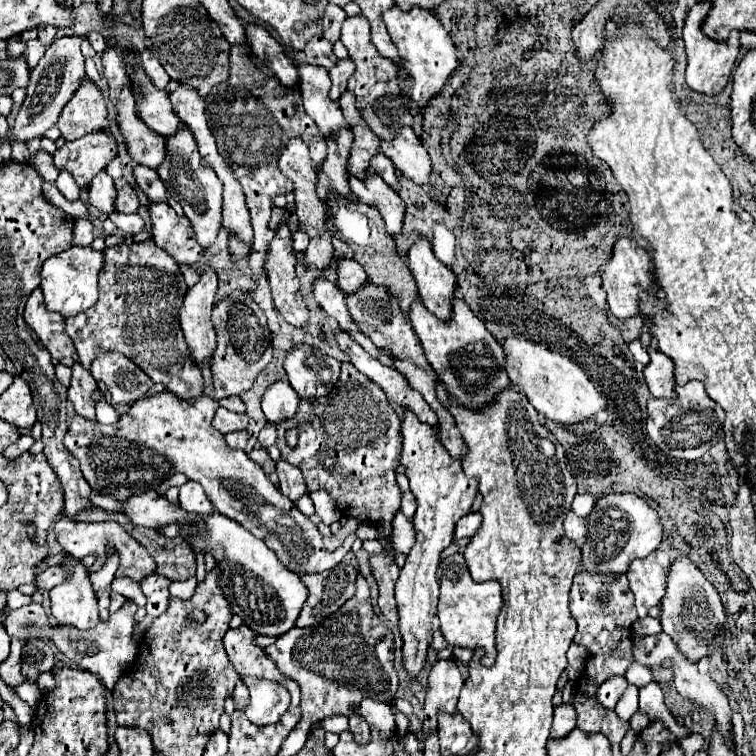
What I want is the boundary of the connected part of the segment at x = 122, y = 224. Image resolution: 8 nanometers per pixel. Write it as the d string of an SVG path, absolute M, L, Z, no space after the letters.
M113 211L109 213L109 219L117 225L117 229L125 235L135 235L139 231L143 231L143 219L139 217L139 213L119 213L119 211Z

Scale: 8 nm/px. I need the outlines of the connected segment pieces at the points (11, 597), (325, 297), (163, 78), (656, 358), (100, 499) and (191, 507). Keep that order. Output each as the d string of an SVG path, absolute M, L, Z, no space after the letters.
M13 589L13 591L7 591L7 603L9 603L11 607L21 607L21 605L31 603L31 597L19 593L17 589Z
M323 277L315 279L313 281L313 297L319 303L319 307L339 323L339 327L343 331L357 329L357 325L349 317L349 311L345 309L345 299L343 299L345 293L335 283L331 283L329 279L323 279Z
M143 51L143 53L139 55L139 59L141 59L141 67L143 67L145 73L151 77L151 81L155 83L155 87L165 89L165 87L169 85L171 77L169 77L167 71L161 67L161 63L153 57L153 53L151 53L151 51Z
M649 347L647 351L651 361L643 369L643 377L651 395L665 397L665 399L675 397L677 393L675 393L675 379L673 379L673 361L653 347Z
M91 490L90 501L94 506L108 511L122 512L121 502L113 498L111 495L105 495L96 490Z
M185 481L179 487L179 505L189 513L199 513L199 515L211 515L215 511L211 501L205 497L201 485L197 485L197 481Z

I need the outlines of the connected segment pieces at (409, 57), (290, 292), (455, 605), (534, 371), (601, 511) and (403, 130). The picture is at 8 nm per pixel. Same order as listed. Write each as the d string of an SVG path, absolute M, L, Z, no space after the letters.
M391 7L383 13L383 21L387 25L393 45L399 51L399 89L419 107L425 107L437 93L441 93L451 73L457 69L457 47L453 45L449 33L443 29L441 21L431 11L419 7L413 7L411 11Z
M287 223L279 225L275 237L267 247L265 271L269 275L275 309L287 319L287 323L303 327L309 319L309 311L299 293L299 279L295 275L295 253Z
M461 553L455 557L447 557L443 561L443 575L441 575L441 595L439 595L439 619L441 631L449 645L453 647L481 647L485 649L485 656L481 660L483 665L491 666L496 659L495 649L495 621L499 617L503 599L501 599L501 585L497 581L473 583L467 563Z
M515 335L505 337L501 341L501 347L505 351L505 371L509 375L509 381L527 395L531 405L543 417L563 425L573 425L605 409L605 397L593 387L585 371L569 357L563 357L557 351Z
M609 493L599 499L587 517L587 541L583 545L583 567L585 569L601 569L613 573L625 573L629 569L629 561L633 557L647 557L653 553L663 535L663 525L655 509L649 503L633 493Z
M399 127L391 141L381 141L381 151L405 177L421 185L429 181L431 159L411 127Z

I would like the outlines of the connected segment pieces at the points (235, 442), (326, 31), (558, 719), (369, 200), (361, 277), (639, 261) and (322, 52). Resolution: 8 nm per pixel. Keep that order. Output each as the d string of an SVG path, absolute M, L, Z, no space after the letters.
M233 431L233 433L225 435L225 441L233 449L245 449L245 445L247 445L247 431Z
M327 3L325 7L325 13L323 13L323 35L335 43L341 35L341 21L345 21L345 11L339 7L339 5L333 5L333 3Z
M559 705L555 707L555 717L553 717L553 727L551 727L551 739L561 739L569 735L575 729L575 719L577 713L573 705Z
M367 173L365 179L359 177L349 177L349 187L355 197L361 197L367 205L375 205L385 221L385 229L389 235L397 235L403 227L403 215L405 215L405 205L399 199L399 195L375 173Z
M343 257L337 261L337 285L345 293L353 293L355 287L361 287L367 281L367 273L353 259Z
M619 237L613 245L613 253L605 265L601 265L601 287L607 293L607 305L611 313L617 319L627 319L627 317L641 317L641 311L637 309L637 293L649 285L649 257L637 249L637 243L629 237Z
M315 35L313 39L307 41L305 45L305 55L307 55L307 63L309 65L317 65L317 67L325 67L327 71L335 65L337 57L331 49L331 43L323 37L323 35Z

